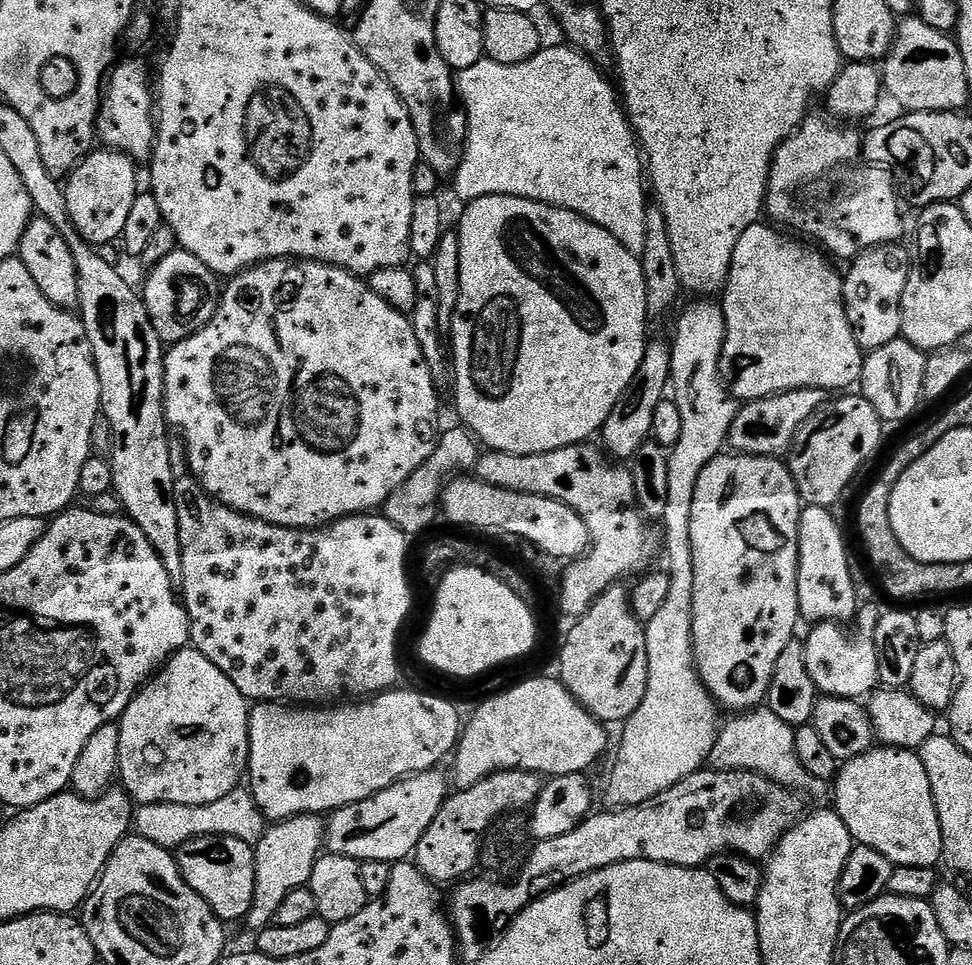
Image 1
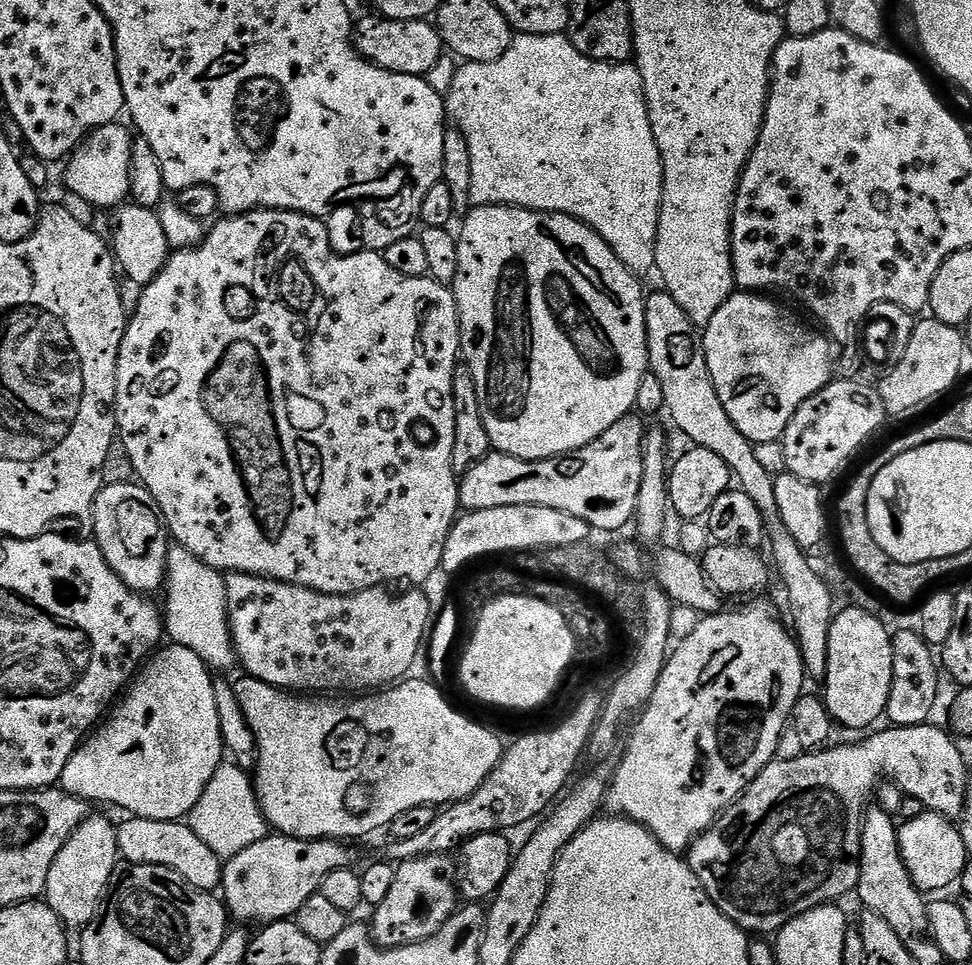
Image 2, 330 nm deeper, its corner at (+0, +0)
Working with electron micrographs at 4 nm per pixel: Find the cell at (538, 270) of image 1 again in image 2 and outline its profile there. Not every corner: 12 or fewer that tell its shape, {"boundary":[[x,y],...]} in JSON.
{"boundary":[[482,204],[450,287],[495,451],[635,409],[646,288],[593,228]]}

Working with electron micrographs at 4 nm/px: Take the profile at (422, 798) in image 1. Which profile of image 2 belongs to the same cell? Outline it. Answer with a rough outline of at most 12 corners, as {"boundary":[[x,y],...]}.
{"boundary":[[269,834],[227,857],[229,917],[295,917],[347,843]]}

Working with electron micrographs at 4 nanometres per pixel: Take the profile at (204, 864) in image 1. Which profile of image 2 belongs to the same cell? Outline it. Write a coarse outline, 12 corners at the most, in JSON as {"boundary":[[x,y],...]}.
{"boundary":[[128,818],[121,857],[215,893],[224,864],[186,823]]}

